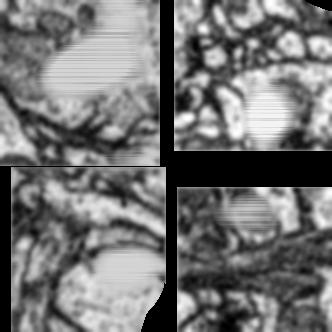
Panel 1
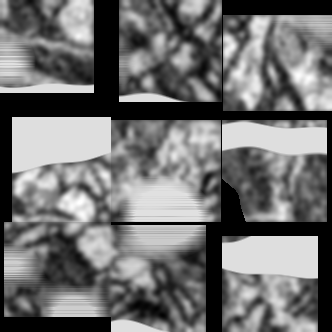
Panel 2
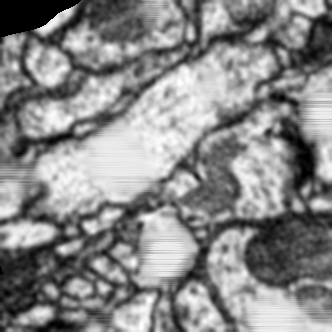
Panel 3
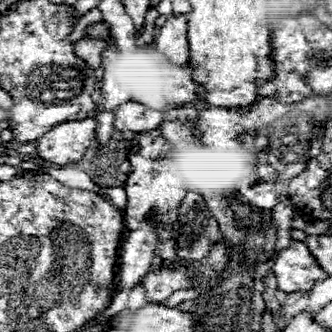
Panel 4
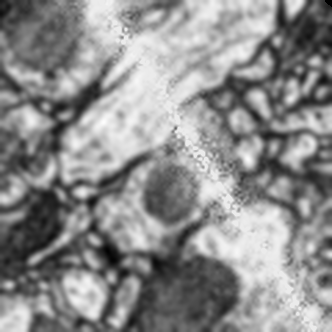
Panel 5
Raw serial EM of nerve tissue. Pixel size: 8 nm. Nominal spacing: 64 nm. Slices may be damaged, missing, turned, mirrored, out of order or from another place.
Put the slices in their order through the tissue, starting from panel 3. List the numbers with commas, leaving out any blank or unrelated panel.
3, 5, 4, 2, 1

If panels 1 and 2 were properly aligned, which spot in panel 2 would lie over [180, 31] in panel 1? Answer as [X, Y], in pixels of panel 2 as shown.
[202, 160]

